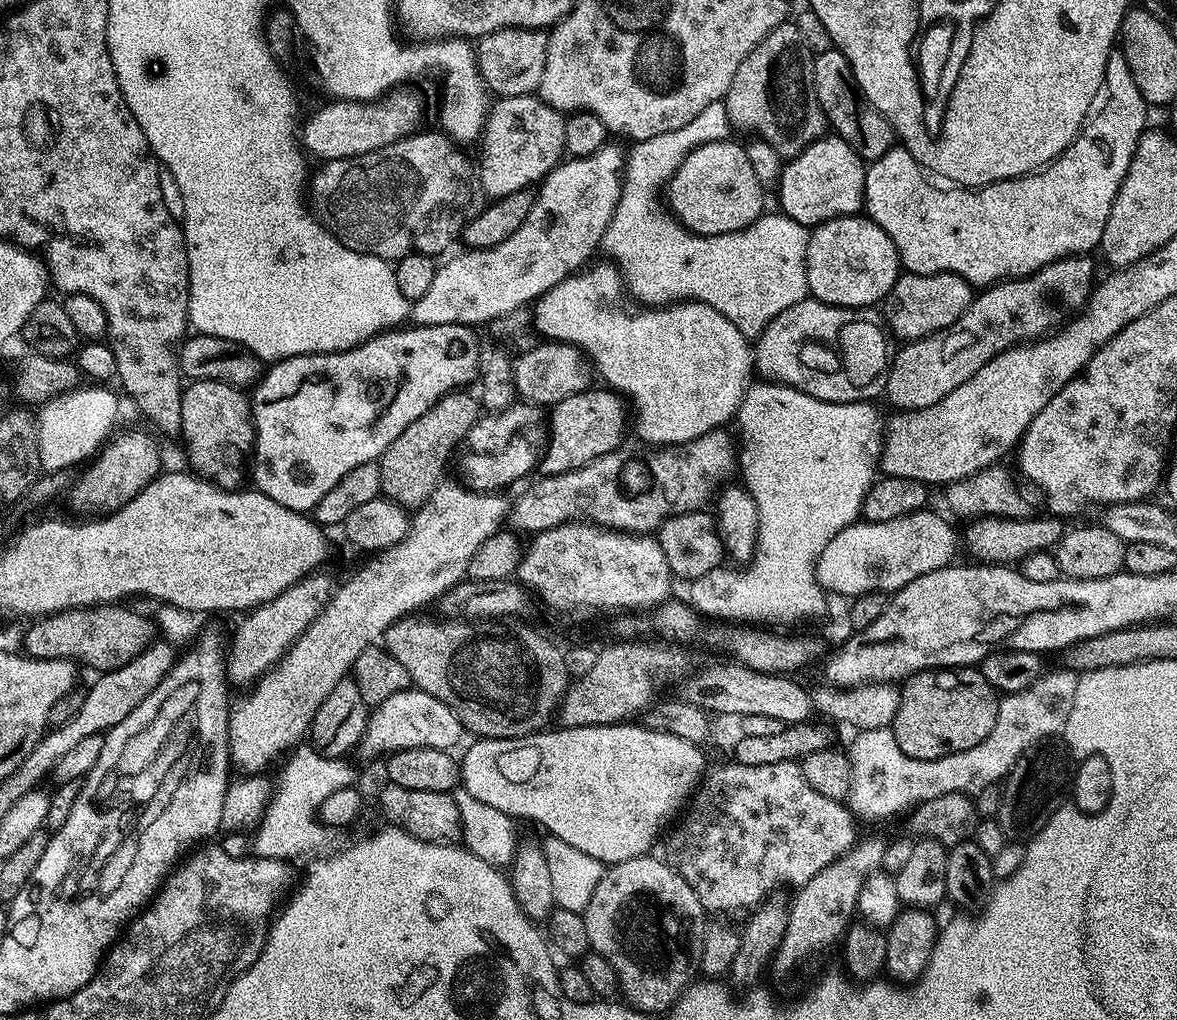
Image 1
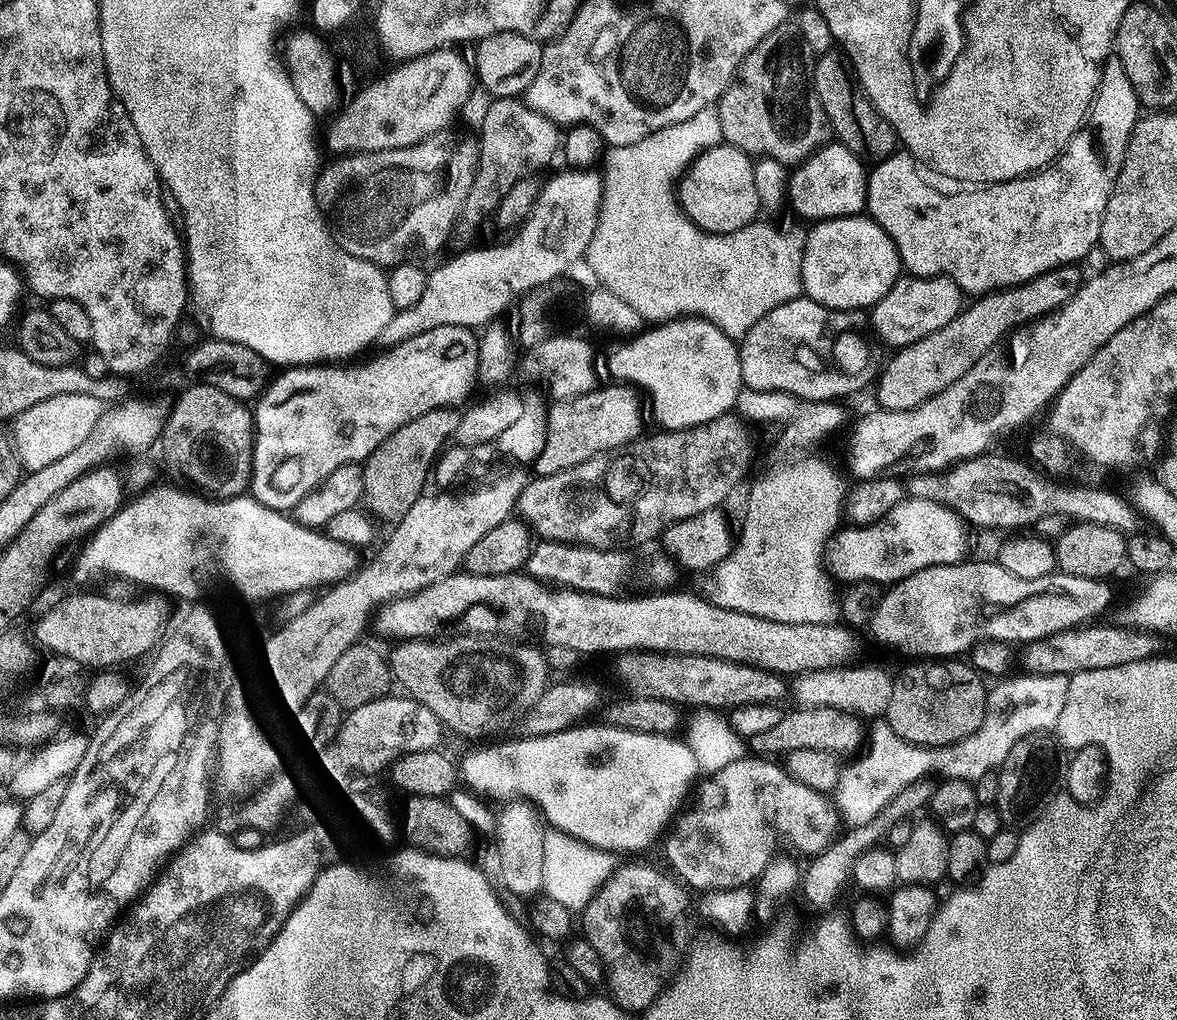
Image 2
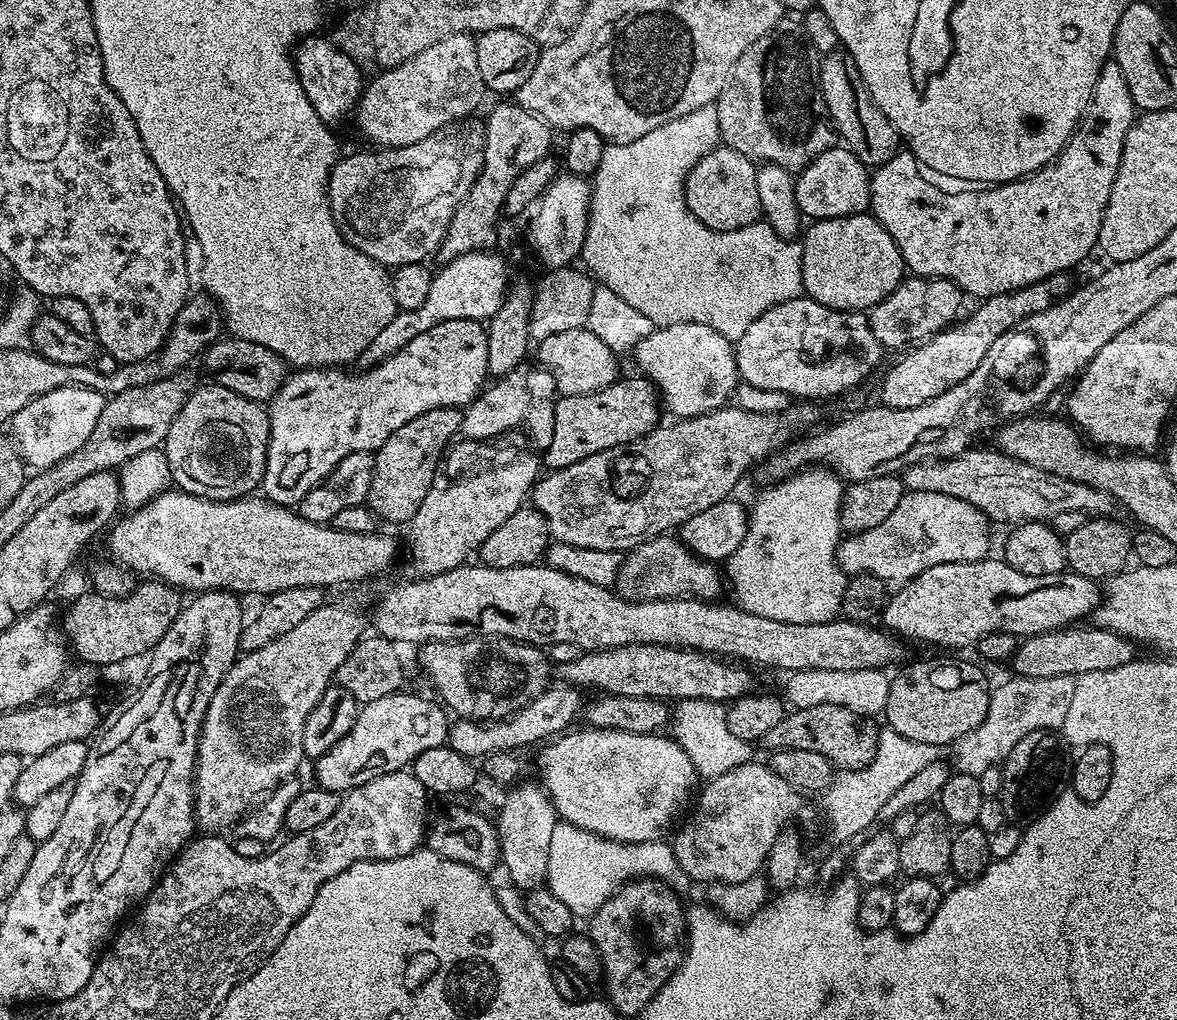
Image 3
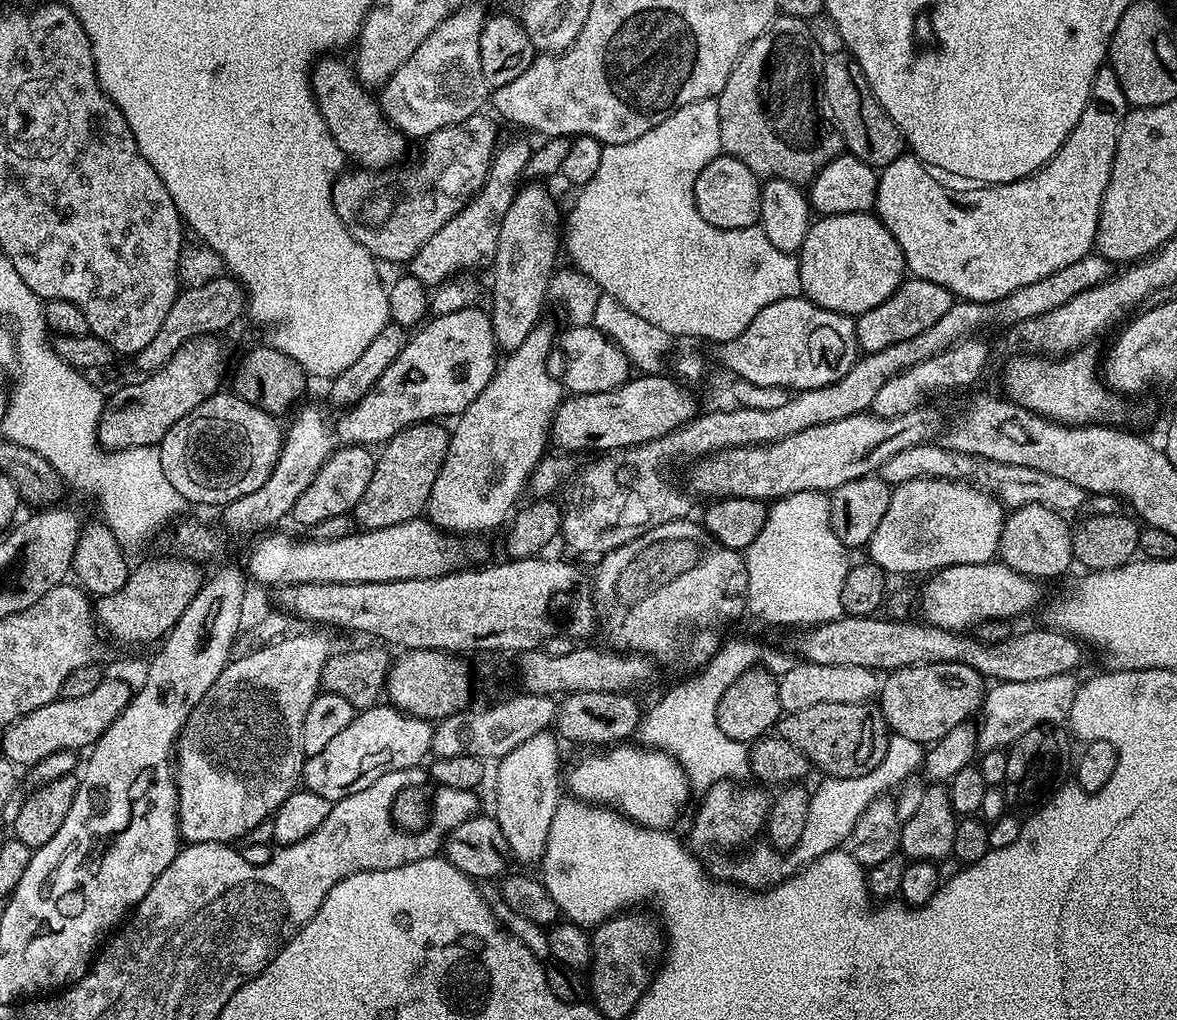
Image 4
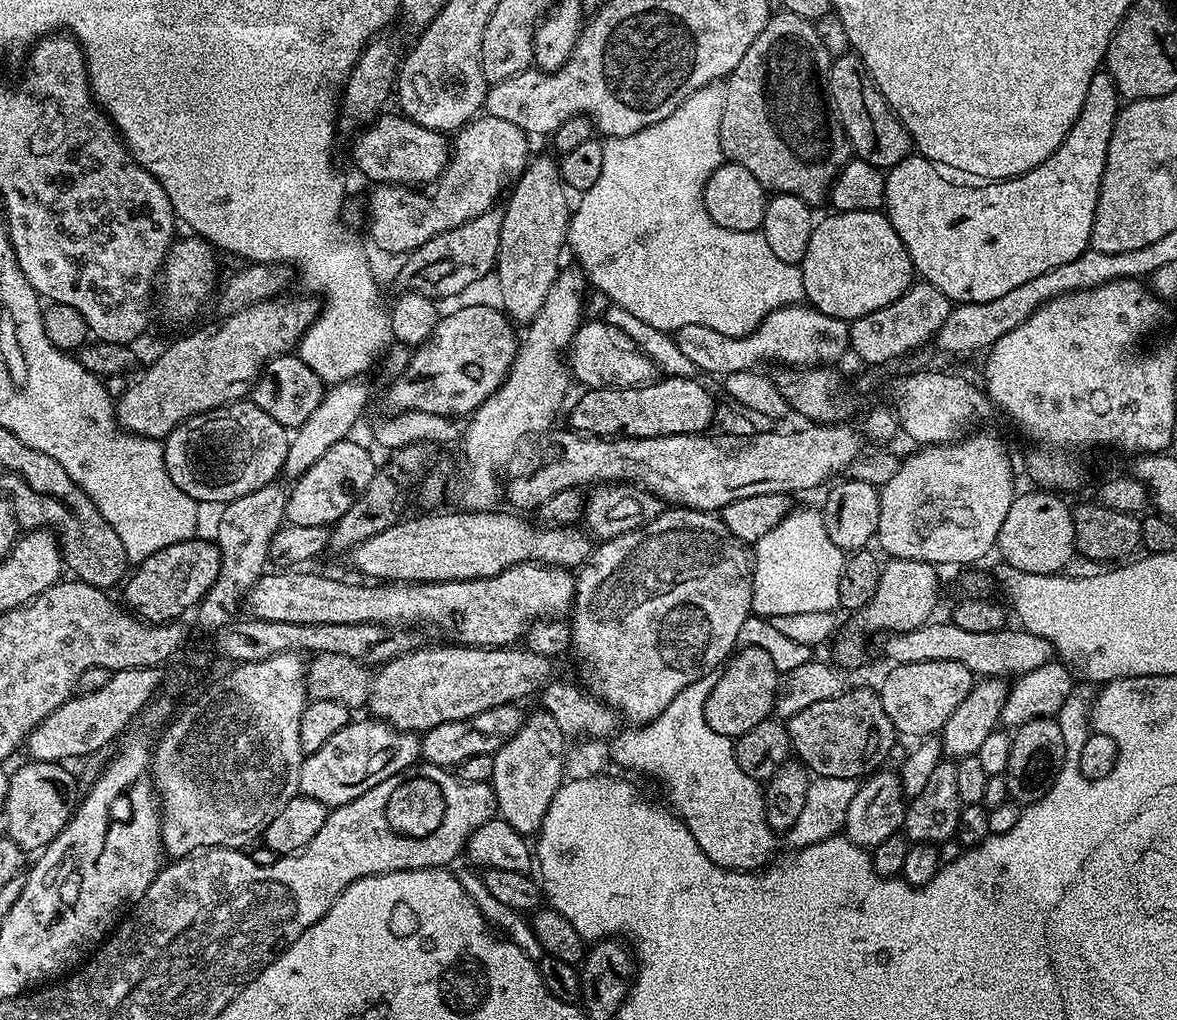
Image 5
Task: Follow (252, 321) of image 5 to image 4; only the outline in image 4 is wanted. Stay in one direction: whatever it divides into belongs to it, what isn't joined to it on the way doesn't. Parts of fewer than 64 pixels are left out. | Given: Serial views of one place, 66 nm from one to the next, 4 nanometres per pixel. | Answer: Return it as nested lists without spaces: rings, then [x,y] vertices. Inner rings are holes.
[[[208,336],[190,341],[185,345],[183,345],[181,349],[176,351],[172,359],[170,359],[170,361],[168,361],[167,364],[165,364],[162,368],[158,369],[155,372],[149,373],[144,377],[141,377],[140,379],[142,380],[138,382],[128,384],[118,389],[112,396],[110,394],[109,398],[105,401],[103,414],[100,416],[99,430],[97,432],[97,441],[99,442],[100,446],[104,447],[105,449],[108,449],[109,451],[116,451],[118,449],[126,449],[126,448],[135,448],[137,450],[140,450],[143,448],[155,447],[156,445],[159,445],[159,443],[163,440],[170,426],[174,426],[174,423],[184,418],[186,414],[194,410],[194,407],[201,405],[202,402],[206,400],[206,398],[212,396],[213,393],[219,391],[219,388],[221,387],[220,382],[223,376],[224,379],[226,376],[226,368],[224,372],[224,352],[221,346],[216,341],[218,340]]]

